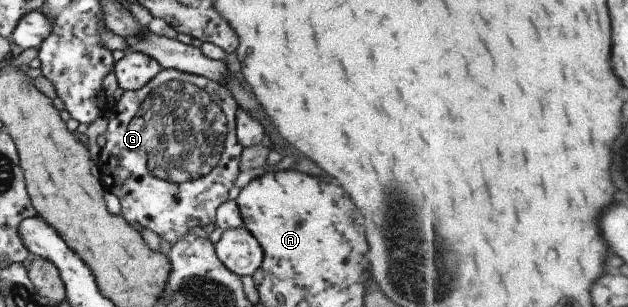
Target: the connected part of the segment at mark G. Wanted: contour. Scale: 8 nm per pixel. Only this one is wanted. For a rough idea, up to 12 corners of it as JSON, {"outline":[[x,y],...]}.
{"outline":[[161,69],[111,108],[94,172],[173,246],[239,174],[236,102]]}

